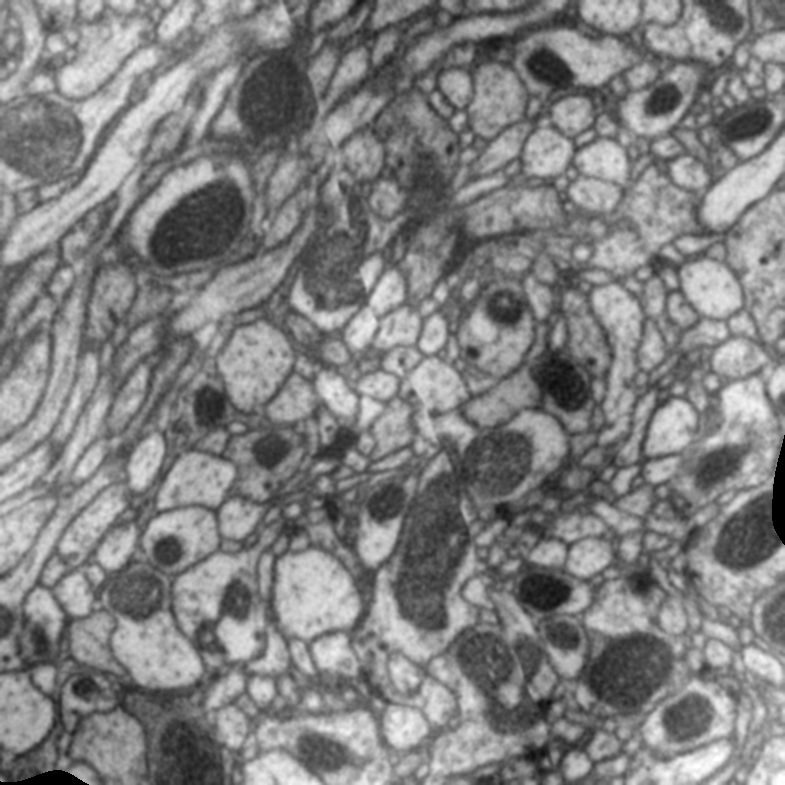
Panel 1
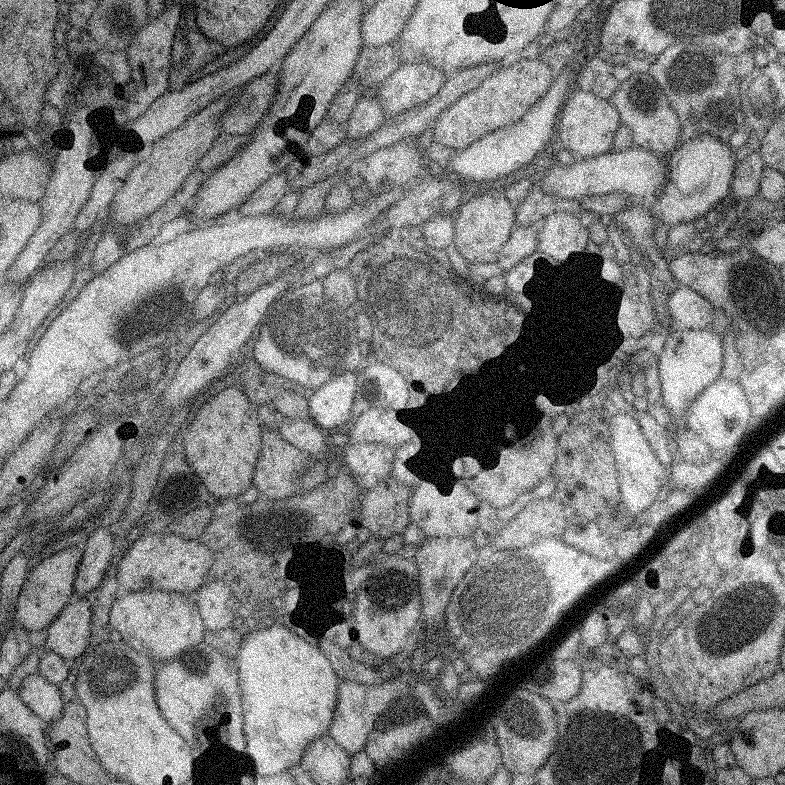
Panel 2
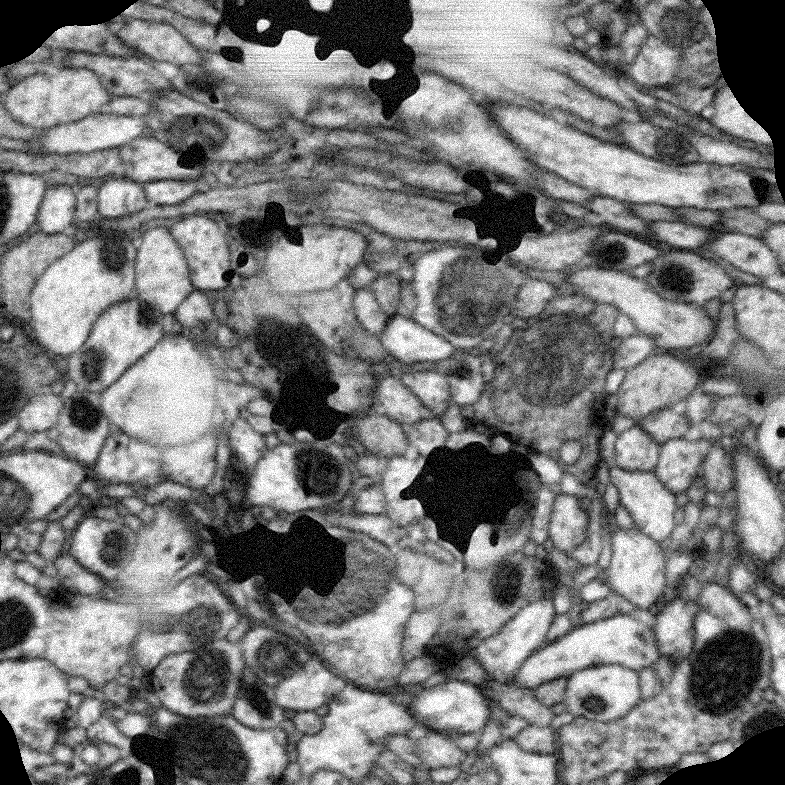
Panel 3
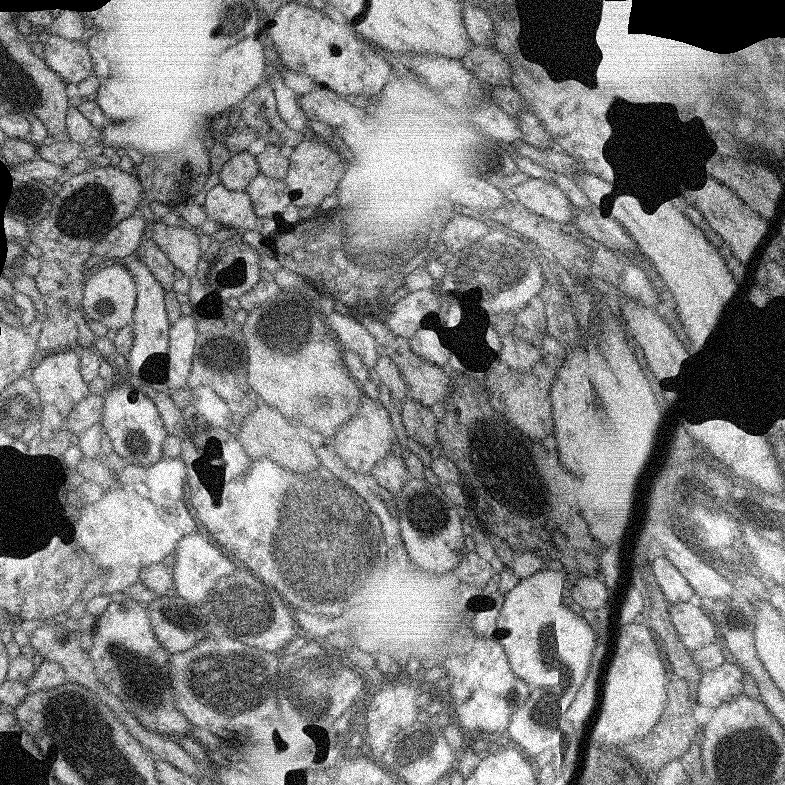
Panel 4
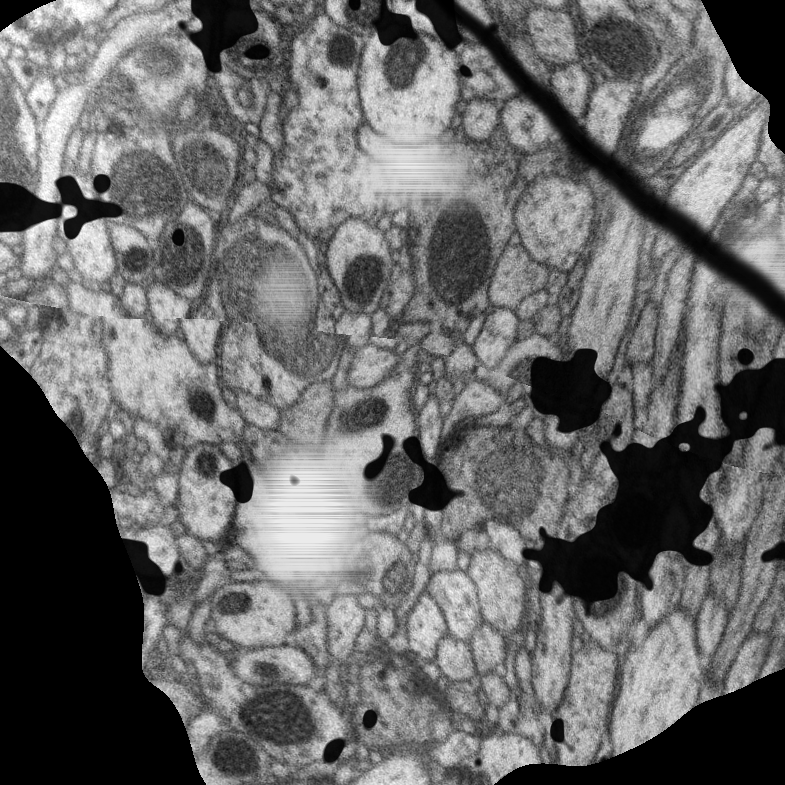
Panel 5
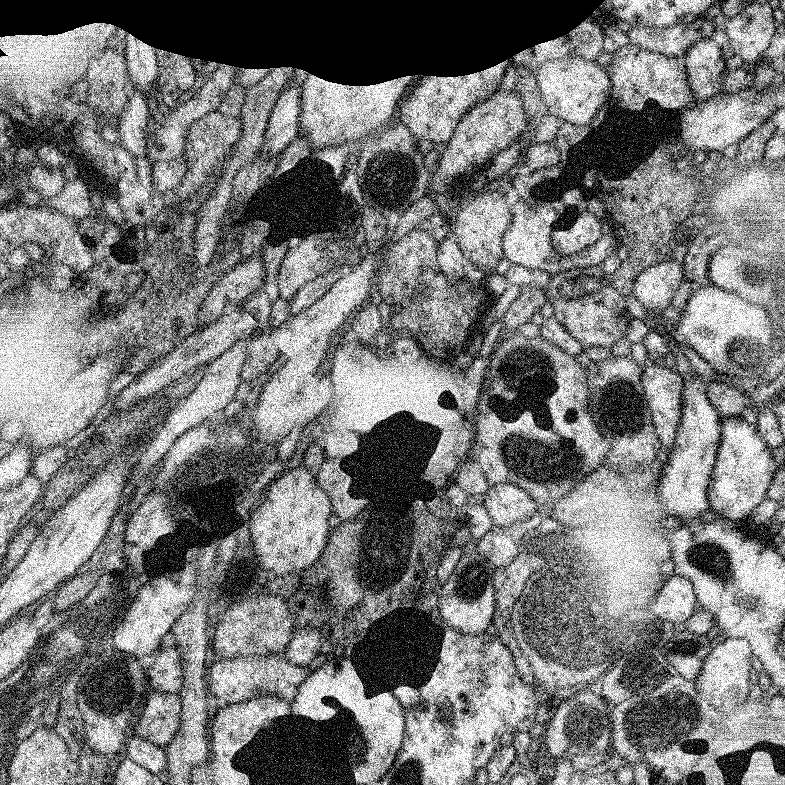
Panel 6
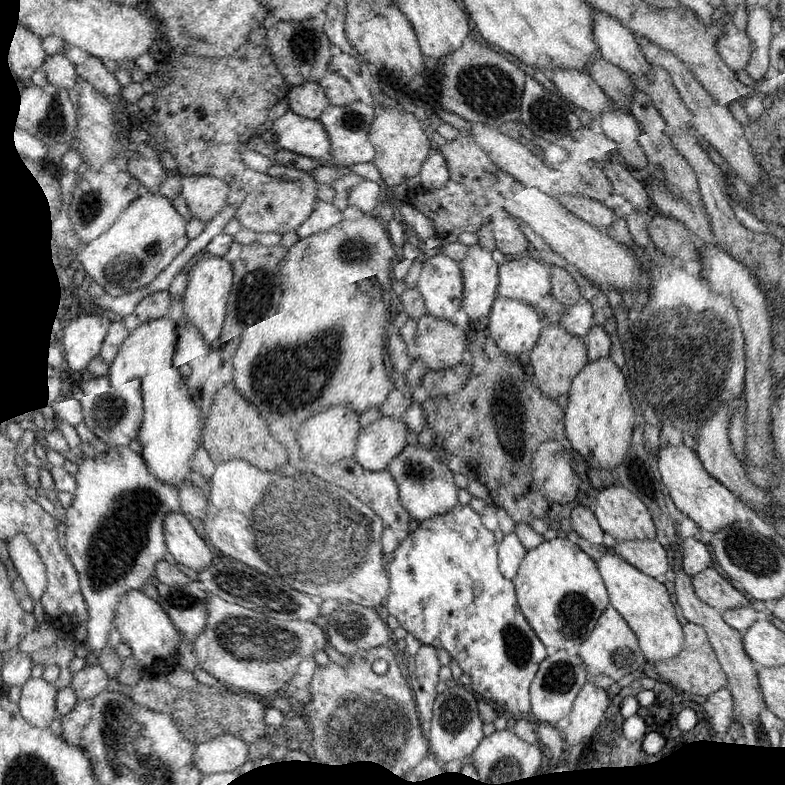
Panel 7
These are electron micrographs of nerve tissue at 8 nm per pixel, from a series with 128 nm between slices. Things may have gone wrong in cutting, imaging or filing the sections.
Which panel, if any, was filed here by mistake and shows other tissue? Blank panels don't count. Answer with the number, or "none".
none

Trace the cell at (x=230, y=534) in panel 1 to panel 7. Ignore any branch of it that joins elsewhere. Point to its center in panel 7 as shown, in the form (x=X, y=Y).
(x=582, y=521)

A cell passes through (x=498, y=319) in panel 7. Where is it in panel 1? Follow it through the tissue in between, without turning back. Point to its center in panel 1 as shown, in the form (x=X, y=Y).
(x=359, y=334)

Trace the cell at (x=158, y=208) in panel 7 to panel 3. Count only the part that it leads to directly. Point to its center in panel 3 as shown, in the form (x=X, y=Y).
(x=604, y=694)

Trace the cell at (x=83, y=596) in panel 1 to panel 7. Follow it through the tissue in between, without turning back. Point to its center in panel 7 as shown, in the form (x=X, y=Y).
(x=768, y=646)

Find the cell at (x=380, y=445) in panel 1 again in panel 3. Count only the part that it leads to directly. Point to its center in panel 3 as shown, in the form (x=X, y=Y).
(x=378, y=432)

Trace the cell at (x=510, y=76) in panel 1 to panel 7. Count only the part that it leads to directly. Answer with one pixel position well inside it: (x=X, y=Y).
(x=400, y=143)

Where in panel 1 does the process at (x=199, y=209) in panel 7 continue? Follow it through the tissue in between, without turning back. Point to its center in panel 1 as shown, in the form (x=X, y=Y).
(x=595, y=196)

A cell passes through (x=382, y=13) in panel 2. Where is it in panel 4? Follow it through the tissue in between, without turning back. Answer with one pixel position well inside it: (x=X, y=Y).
(x=476, y=23)

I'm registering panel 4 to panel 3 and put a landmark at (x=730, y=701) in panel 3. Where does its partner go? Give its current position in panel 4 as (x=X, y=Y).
(x=64, y=220)

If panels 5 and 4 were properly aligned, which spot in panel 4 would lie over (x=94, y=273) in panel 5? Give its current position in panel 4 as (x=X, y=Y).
(x=113, y=609)

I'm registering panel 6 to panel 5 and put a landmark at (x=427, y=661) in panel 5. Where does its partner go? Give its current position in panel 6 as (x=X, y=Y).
(x=597, y=215)

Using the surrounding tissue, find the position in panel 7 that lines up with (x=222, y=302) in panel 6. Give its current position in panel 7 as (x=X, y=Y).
(x=692, y=172)

